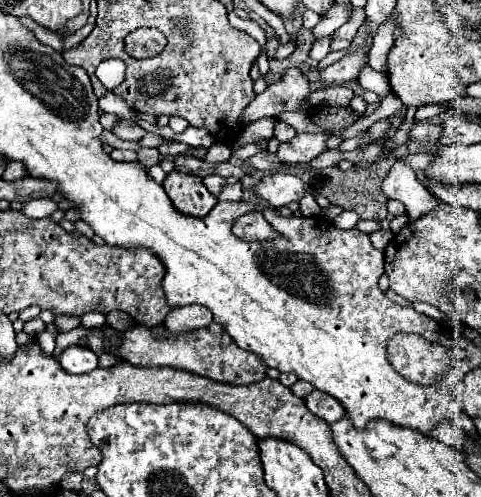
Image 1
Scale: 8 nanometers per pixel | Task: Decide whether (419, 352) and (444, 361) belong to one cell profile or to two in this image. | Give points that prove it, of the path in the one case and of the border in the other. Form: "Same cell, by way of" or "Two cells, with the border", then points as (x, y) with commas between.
Same cell, by way of (429, 358), (436, 365)

